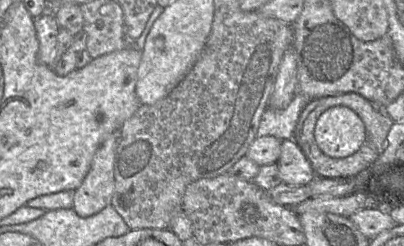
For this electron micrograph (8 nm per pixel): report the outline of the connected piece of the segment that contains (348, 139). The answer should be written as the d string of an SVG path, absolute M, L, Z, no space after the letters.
M334 106L316 121L314 137L319 149L332 158L345 158L357 152L366 140L361 118L349 107Z

